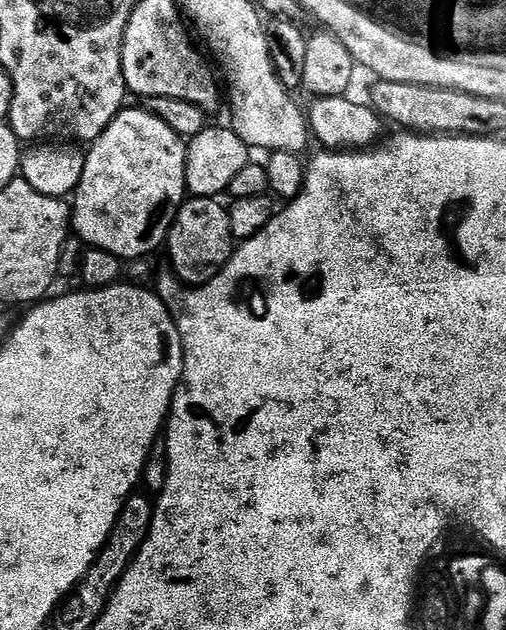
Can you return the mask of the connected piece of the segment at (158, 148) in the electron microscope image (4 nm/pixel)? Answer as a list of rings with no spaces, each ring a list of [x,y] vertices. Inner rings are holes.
[[[142,106],[119,112],[113,121],[86,148],[81,181],[73,192],[71,227],[88,248],[113,253],[121,261],[139,259],[167,242],[167,233],[175,222],[176,210],[183,206],[187,189],[187,143],[173,133],[161,117]]]

